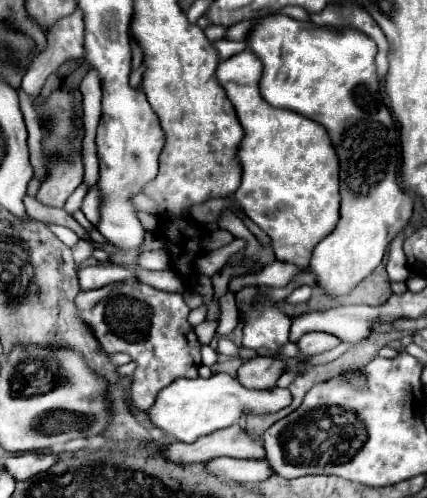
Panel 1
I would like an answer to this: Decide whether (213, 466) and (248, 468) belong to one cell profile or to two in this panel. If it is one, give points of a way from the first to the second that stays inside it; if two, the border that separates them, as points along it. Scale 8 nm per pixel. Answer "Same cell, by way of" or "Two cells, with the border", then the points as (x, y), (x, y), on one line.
Same cell, by way of (231, 468)

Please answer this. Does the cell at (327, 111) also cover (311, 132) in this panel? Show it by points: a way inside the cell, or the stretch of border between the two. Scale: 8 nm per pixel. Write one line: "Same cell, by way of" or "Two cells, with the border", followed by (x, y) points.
Two cells, with the border (280, 108), (290, 108), (292, 111), (301, 113), (313, 119), (316, 123), (323, 125), (330, 134), (334, 149), (340, 160)

